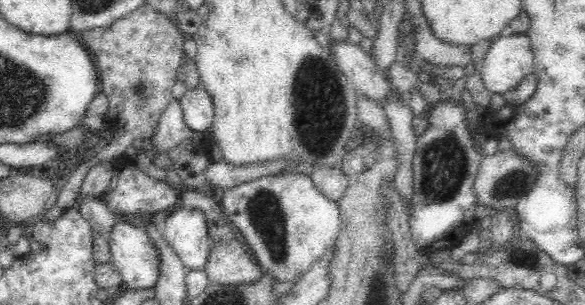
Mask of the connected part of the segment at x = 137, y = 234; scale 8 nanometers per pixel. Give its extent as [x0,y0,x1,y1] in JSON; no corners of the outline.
[108,216,158,288]

